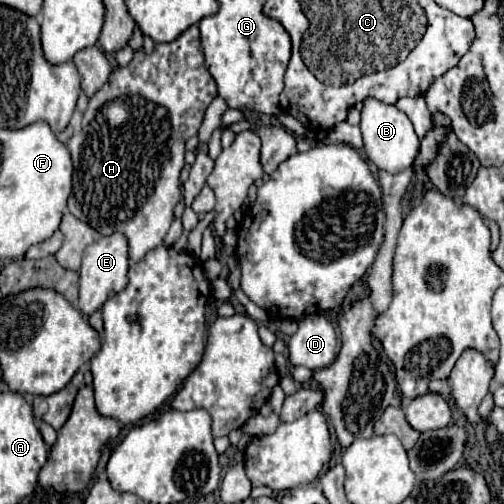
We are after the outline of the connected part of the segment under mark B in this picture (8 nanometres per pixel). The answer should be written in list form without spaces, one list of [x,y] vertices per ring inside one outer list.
[[[364,98],[362,102],[362,118],[360,118],[360,130],[362,130],[362,138],[364,138],[364,152],[368,156],[370,162],[374,162],[380,170],[386,170],[390,174],[402,172],[408,166],[412,166],[418,148],[420,148],[420,140],[414,132],[412,122],[408,120],[408,116],[398,110],[392,104],[384,104],[376,98]]]

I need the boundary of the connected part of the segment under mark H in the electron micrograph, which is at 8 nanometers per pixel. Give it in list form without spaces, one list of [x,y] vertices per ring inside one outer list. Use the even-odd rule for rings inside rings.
[[[196,24],[182,32],[176,40],[156,44],[152,54],[146,54],[144,48],[136,50],[132,62],[114,70],[108,82],[90,98],[80,132],[68,140],[68,150],[74,162],[74,188],[68,200],[68,210],[100,234],[122,232],[128,238],[132,262],[138,262],[148,250],[160,246],[172,224],[174,206],[182,198],[180,172],[184,168],[186,138],[198,134],[204,112],[216,96],[216,82],[204,66],[200,30]],[[116,98],[122,98],[130,106],[130,118],[122,128],[110,128],[102,116],[102,106]]]

